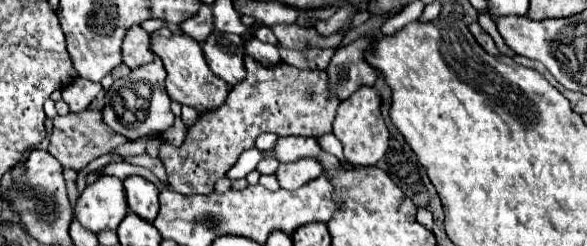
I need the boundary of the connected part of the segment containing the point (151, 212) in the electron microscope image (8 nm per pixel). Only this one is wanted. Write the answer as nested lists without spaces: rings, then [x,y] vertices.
[[[129,176],[123,180],[125,192],[127,192],[127,204],[129,210],[141,216],[147,222],[153,222],[159,214],[159,188],[141,178],[141,176]]]

